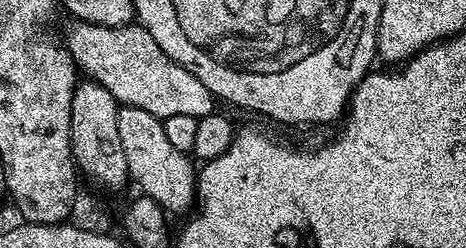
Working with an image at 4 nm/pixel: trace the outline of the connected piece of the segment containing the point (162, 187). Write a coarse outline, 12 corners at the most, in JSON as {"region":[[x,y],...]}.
{"region":[[121,106],[131,182],[168,213],[193,206],[197,168],[158,116]]}

